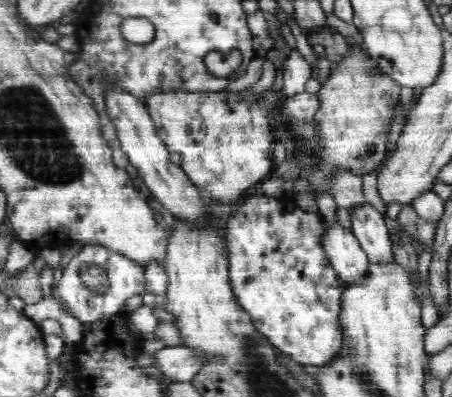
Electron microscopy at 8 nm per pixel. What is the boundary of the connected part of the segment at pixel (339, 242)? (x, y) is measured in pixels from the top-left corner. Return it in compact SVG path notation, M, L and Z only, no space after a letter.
M339 223L328 225L324 235L324 252L342 281L358 283L368 277L371 263L367 253L353 232Z

